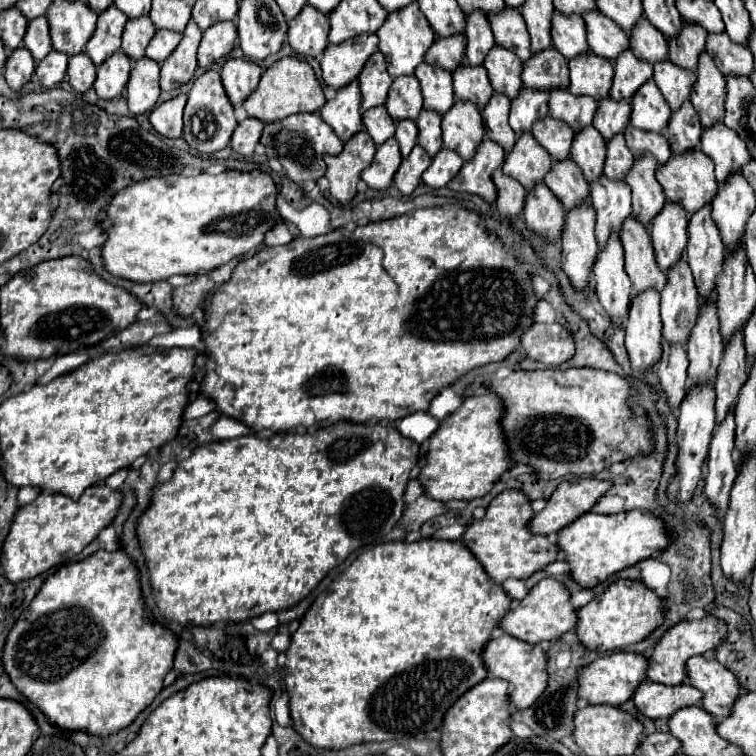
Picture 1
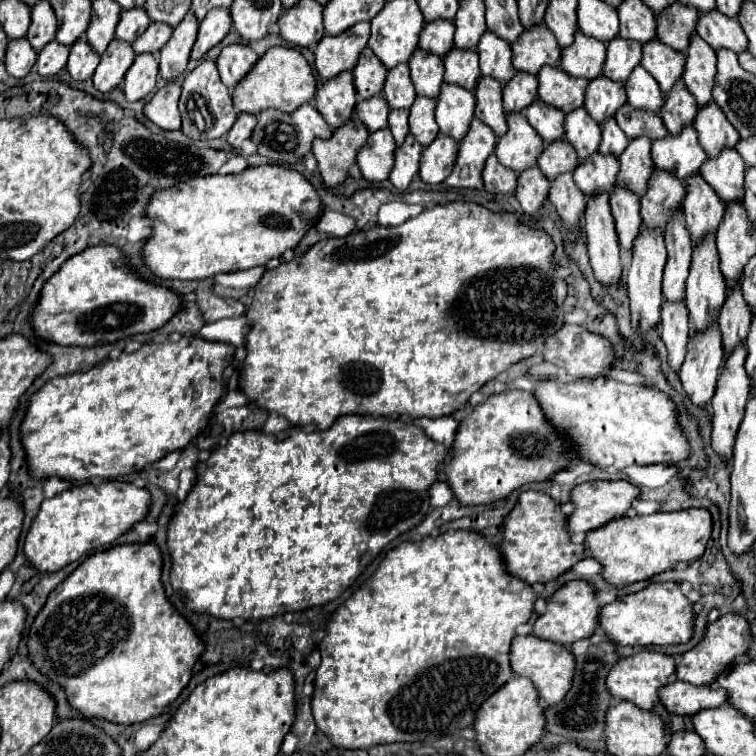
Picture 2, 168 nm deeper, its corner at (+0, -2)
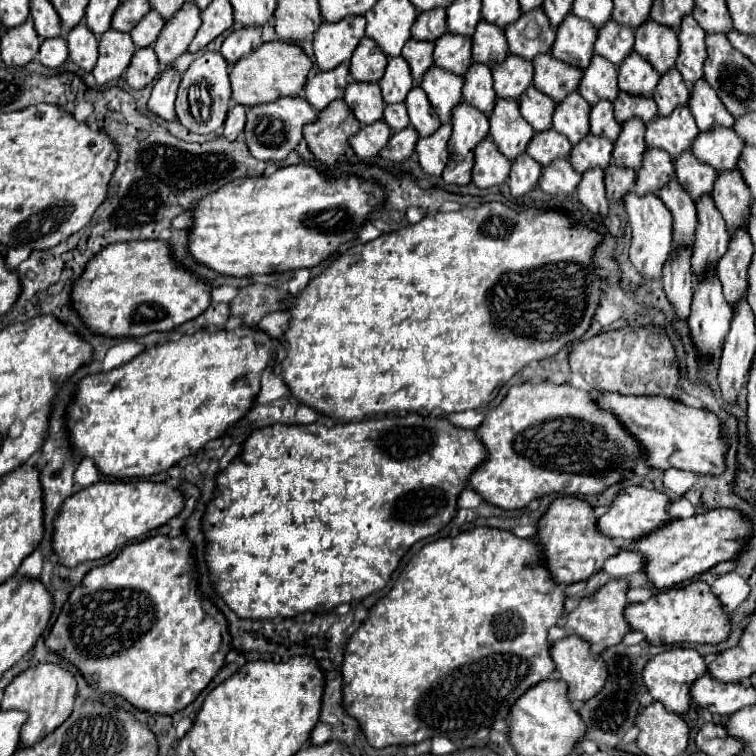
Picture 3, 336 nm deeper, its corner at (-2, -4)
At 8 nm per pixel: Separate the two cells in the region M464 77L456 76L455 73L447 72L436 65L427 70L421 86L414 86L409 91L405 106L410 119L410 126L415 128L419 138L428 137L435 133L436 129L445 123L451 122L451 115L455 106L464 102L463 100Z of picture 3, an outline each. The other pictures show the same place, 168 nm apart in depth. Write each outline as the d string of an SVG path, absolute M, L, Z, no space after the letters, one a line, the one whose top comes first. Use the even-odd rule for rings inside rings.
M436 65L427 70L420 87L427 94L441 124L450 123L455 106L464 102L463 84L464 77L456 76Z
M414 86L404 102L409 115L410 126L415 128L419 138L430 136L442 125L422 87Z

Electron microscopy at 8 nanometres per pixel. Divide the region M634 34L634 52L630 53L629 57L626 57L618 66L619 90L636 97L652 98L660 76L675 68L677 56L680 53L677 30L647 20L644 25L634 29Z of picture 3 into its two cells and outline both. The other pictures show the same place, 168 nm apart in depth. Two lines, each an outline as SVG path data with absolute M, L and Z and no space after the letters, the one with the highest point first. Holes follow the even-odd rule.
M647 20L634 29L634 52L643 57L660 76L675 68L680 53L677 30Z
M637 52L630 53L618 66L619 90L636 97L652 98L659 79L660 73Z

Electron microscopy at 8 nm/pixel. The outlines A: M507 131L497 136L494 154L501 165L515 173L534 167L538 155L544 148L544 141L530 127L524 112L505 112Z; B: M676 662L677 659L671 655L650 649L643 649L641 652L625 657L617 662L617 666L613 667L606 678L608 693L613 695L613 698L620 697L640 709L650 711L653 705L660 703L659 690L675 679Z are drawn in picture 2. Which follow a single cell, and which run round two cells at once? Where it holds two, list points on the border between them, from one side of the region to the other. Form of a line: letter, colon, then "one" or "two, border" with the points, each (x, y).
A: one
B: one

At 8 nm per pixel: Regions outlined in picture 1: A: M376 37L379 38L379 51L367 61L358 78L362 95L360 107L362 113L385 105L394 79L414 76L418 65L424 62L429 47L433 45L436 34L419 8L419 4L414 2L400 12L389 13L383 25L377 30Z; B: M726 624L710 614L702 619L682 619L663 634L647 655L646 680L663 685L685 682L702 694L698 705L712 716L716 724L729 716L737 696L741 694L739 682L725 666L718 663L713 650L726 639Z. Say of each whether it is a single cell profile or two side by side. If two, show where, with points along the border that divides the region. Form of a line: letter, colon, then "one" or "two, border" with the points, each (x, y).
A: two, border (379, 51), (384, 54), (387, 62), (386, 71), (393, 79)
B: two, border (712, 653), (706, 652), (691, 656), (684, 664), (684, 681)

